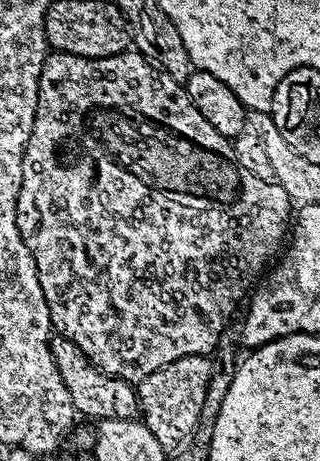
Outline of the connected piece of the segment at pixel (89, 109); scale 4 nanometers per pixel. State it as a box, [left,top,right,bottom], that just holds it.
[16,51,292,383]

